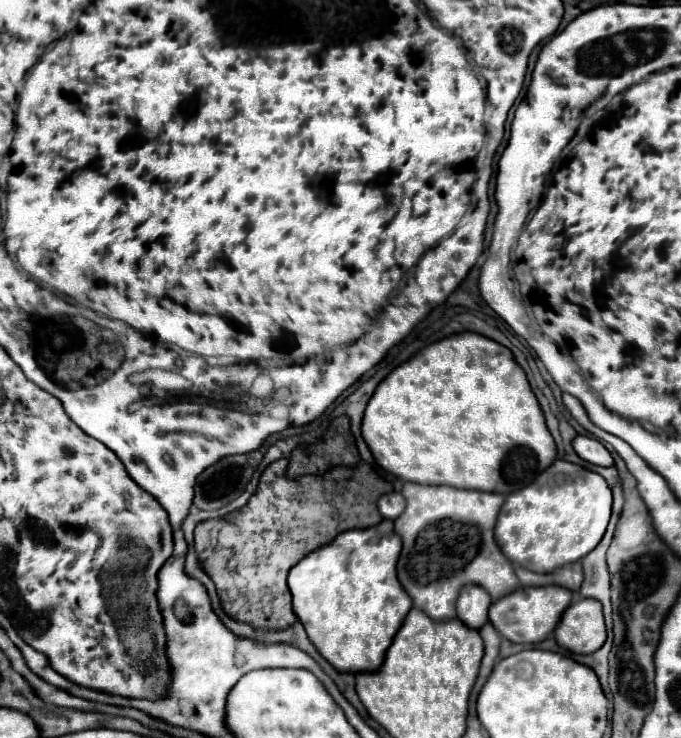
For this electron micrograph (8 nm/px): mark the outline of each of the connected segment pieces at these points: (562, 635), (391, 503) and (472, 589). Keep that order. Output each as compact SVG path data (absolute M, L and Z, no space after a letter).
M580 599L572 603L564 611L554 637L562 649L572 653L590 655L598 651L606 641L602 605L594 599Z
M386 493L378 499L378 511L386 517L386 519L396 519L406 507L406 501L400 493Z
M464 585L460 589L460 597L456 603L458 619L466 623L472 629L480 629L488 621L488 607L492 603L492 597L488 591L480 585Z

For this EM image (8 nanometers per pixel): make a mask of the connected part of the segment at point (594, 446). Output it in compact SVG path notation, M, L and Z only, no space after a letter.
M578 435L574 441L572 441L572 447L574 451L588 463L592 465L602 465L602 467L610 467L614 465L612 461L612 455L608 453L608 449L594 437L586 437L586 435Z

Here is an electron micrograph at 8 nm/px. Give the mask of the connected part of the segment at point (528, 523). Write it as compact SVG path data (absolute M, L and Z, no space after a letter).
M556 459L534 483L512 491L496 521L496 543L512 561L536 573L550 573L560 565L588 555L602 539L612 515L612 491L602 475Z

